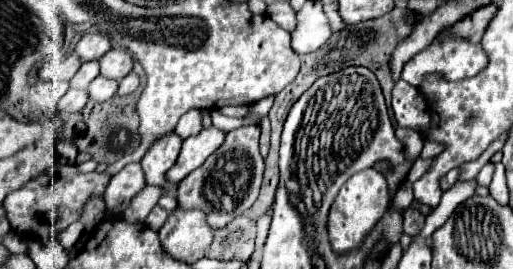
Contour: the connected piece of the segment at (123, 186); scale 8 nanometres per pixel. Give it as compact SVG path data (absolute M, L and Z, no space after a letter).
M137 162L127 164L121 172L113 174L105 186L105 204L109 210L121 214L131 198L145 186L143 170Z

